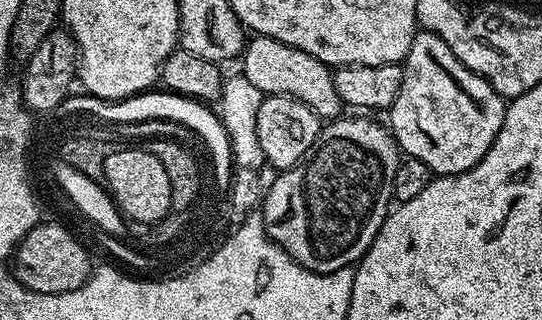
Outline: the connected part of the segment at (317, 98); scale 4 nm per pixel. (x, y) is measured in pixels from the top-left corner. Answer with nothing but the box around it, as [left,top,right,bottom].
[239,35,343,122]

